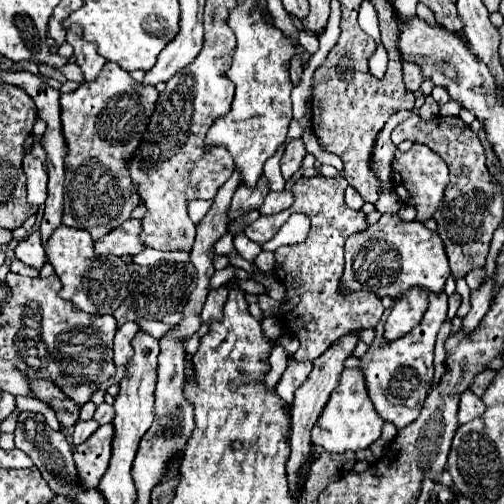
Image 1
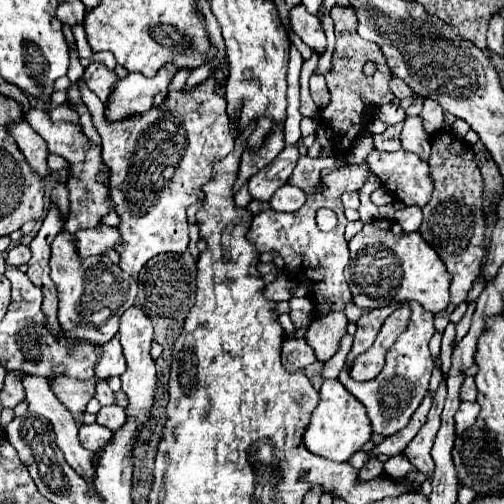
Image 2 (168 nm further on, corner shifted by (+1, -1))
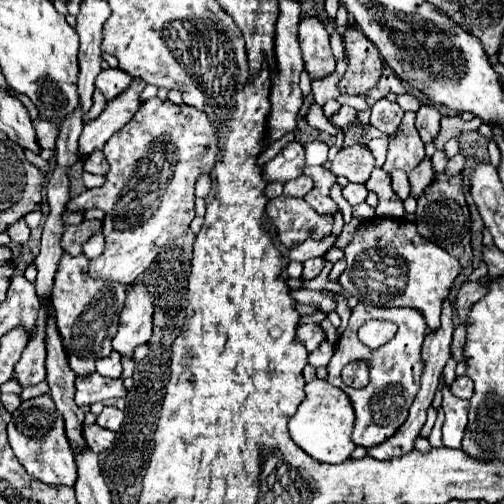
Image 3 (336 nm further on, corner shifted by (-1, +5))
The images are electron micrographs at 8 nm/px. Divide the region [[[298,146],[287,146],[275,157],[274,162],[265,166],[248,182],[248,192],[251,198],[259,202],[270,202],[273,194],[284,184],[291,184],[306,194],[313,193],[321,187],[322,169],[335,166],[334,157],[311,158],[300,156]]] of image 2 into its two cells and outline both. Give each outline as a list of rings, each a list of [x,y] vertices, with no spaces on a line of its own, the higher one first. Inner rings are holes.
[[[287,146],[275,157],[274,162],[265,166],[248,182],[248,192],[251,198],[259,202],[270,202],[277,189],[288,183],[288,178],[293,173],[295,163],[299,159],[298,146]]]
[[[306,155],[299,156],[293,173],[288,178],[288,184],[301,188],[306,191],[306,194],[313,193],[321,187],[321,174],[319,173],[322,169],[335,166],[335,162],[337,162],[336,156],[316,159]]]

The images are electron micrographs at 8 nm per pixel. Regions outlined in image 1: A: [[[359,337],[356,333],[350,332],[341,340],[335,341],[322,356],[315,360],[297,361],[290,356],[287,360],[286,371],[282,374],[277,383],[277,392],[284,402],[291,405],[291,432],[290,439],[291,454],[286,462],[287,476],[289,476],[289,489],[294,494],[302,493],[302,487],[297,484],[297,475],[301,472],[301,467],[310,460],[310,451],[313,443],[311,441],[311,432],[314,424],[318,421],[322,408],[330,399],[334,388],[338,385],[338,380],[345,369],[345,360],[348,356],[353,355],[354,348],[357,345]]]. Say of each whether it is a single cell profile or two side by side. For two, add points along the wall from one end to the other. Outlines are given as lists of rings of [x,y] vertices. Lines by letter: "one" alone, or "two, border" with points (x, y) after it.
A: two, border (313, 360), (310, 372), (294, 392), (293, 401), (290, 404)

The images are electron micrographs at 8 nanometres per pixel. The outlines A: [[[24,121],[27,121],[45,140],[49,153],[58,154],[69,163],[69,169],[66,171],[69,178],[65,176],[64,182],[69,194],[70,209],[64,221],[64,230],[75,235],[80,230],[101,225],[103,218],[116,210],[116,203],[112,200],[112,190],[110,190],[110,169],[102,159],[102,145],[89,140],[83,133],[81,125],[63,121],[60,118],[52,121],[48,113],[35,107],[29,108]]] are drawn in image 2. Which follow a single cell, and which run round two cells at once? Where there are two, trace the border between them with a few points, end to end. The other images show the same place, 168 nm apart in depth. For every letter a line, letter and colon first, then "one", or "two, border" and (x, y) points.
A: one

